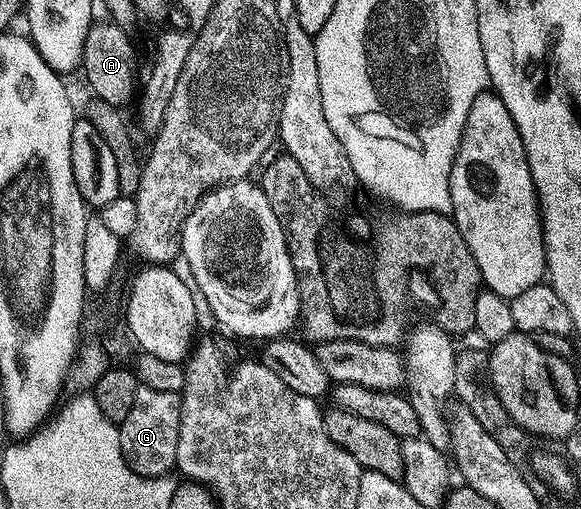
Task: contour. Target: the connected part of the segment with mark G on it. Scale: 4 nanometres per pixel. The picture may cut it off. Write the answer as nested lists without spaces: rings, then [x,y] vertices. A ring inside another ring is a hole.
[[[141,385],[135,395],[135,404],[127,419],[119,422],[121,431],[121,454],[136,473],[144,477],[163,477],[177,464],[179,447],[179,415],[181,398],[171,391],[151,391]]]

